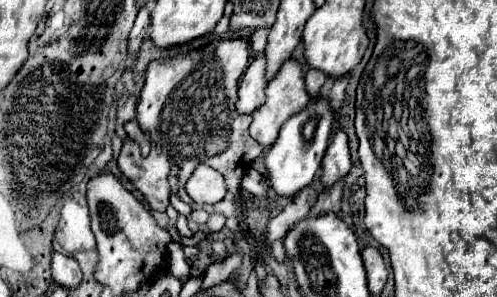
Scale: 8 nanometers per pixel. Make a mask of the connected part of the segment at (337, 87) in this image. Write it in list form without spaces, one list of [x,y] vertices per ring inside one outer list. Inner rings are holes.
[[[349,73],[343,75],[343,77],[339,77],[339,79],[335,81],[331,93],[329,93],[329,95],[331,95],[331,105],[333,105],[333,109],[335,109],[335,117],[337,117],[337,111],[339,111],[341,103],[343,103],[343,99],[345,99],[345,87],[347,87],[347,83],[349,83]]]

